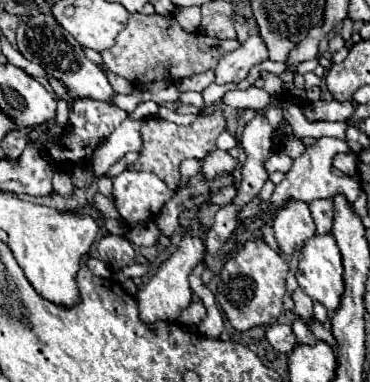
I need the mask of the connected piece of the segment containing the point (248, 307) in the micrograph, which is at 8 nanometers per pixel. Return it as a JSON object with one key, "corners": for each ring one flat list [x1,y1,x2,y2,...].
{"corners":[[252,238,244,242,242,248,228,262,224,262,216,280,216,302,222,306,224,314,236,330,270,324,282,312,286,274,288,264,282,260,282,256,272,250,262,238]]}

